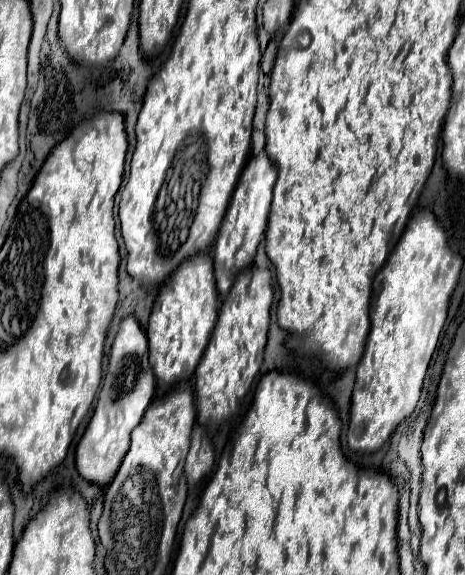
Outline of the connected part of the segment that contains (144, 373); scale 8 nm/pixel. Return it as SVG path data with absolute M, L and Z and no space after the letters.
M128 316L120 322L118 334L114 338L108 370L102 380L98 402L94 408L96 412L92 414L88 428L76 448L76 470L84 480L100 486L108 486L112 482L112 478L116 476L122 464L122 458L128 452L130 432L140 424L142 414L154 396L154 388L156 388L156 380L148 364L146 334L138 324L138 320Z

